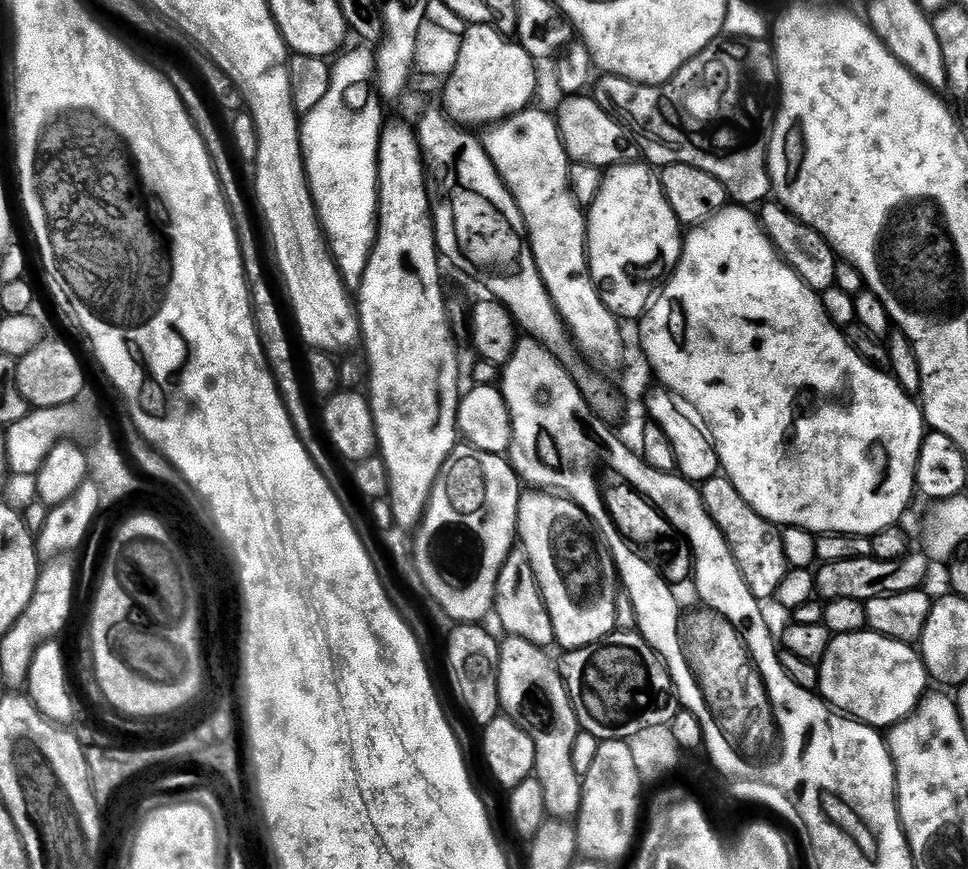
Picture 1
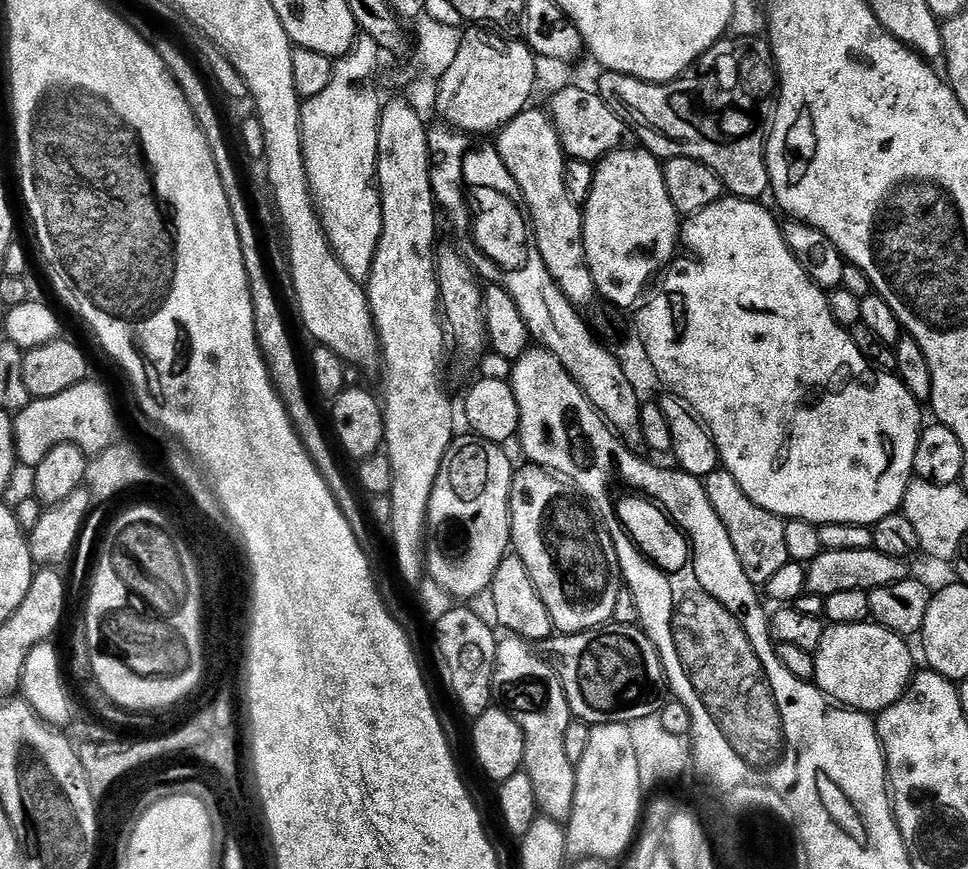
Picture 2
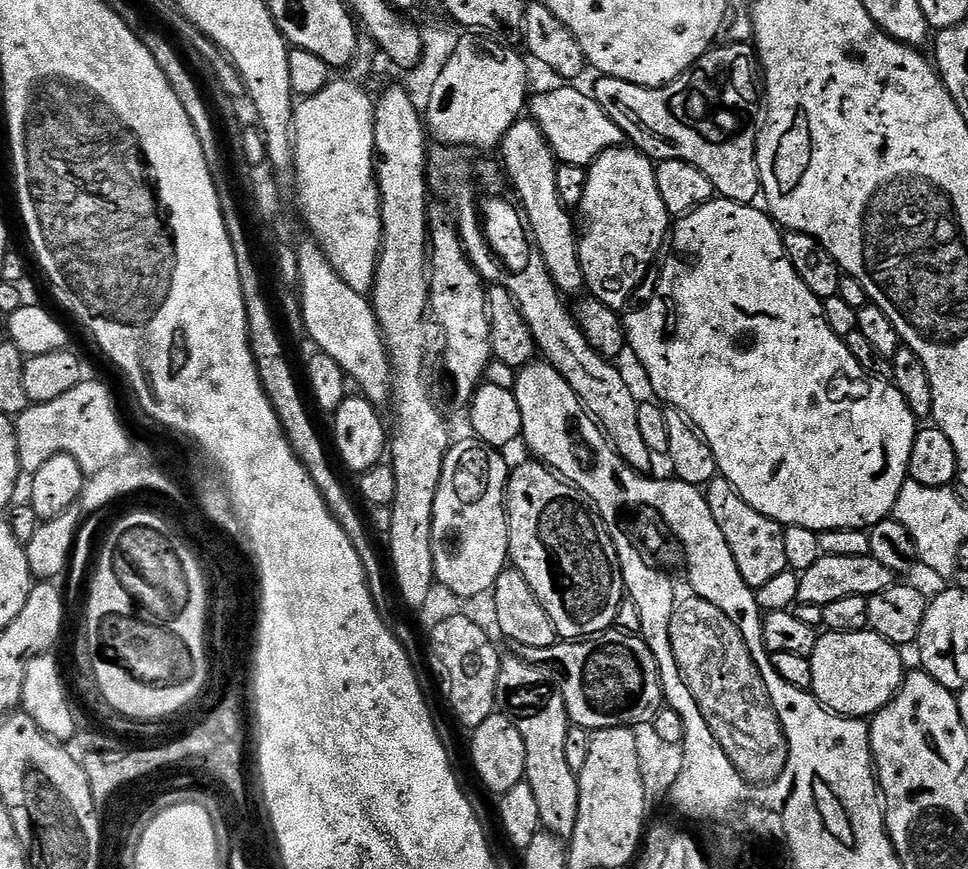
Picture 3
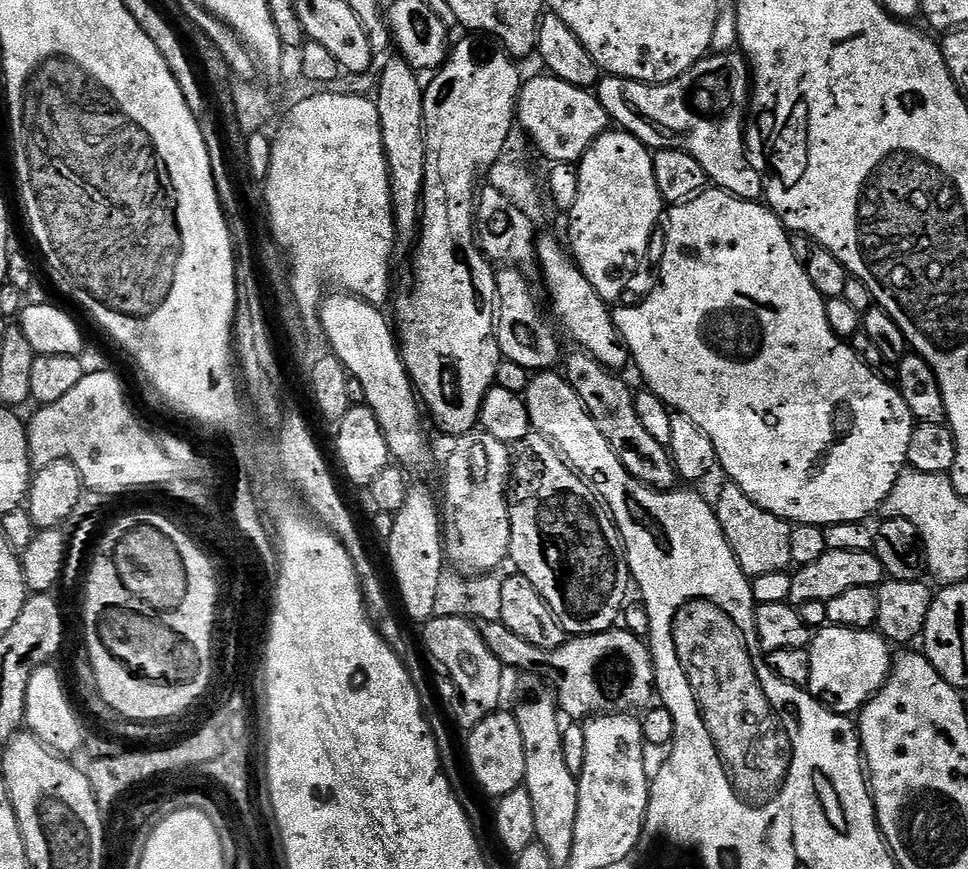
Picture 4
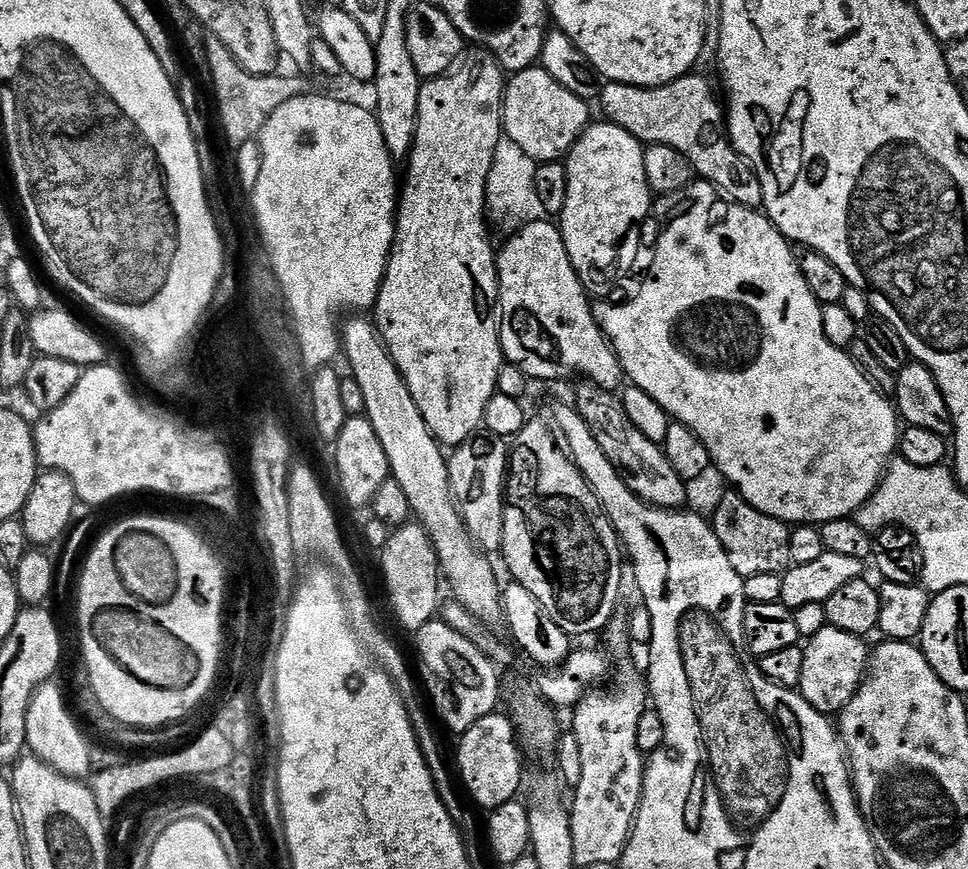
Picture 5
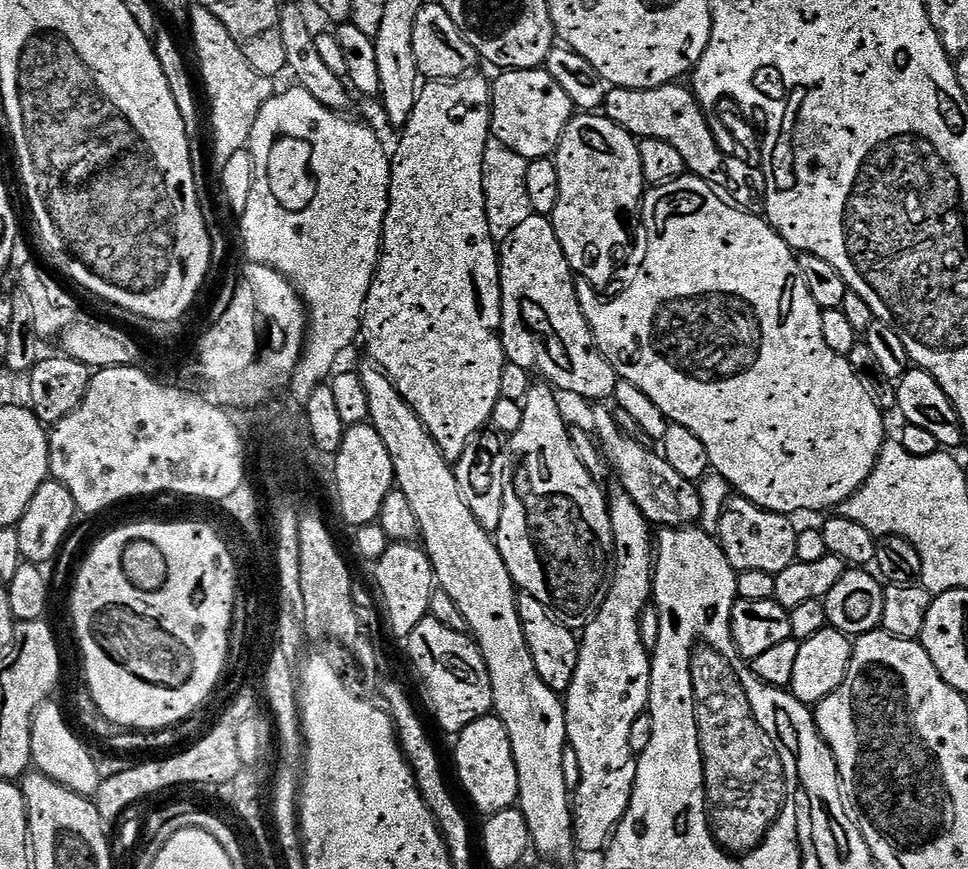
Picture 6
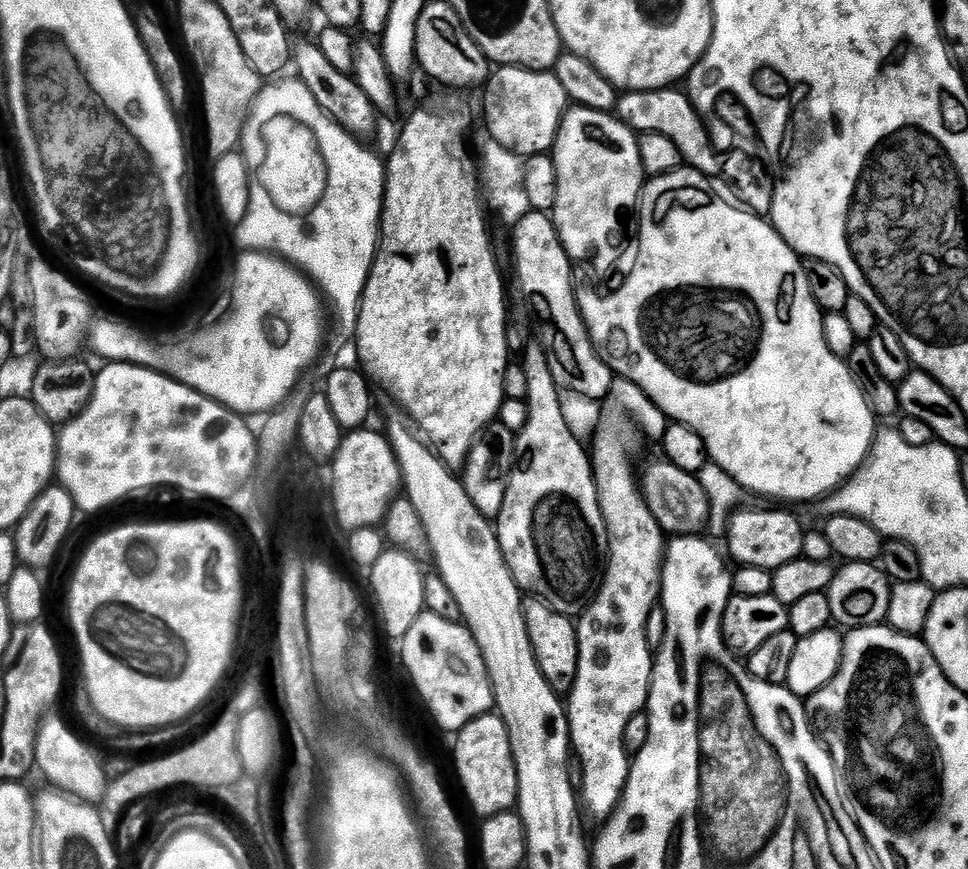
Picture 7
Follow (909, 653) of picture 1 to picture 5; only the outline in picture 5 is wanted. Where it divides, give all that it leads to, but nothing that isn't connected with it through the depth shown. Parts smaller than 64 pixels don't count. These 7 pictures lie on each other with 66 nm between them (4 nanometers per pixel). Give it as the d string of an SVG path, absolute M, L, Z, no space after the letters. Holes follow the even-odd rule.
M825 626L807 641L798 691L810 706L825 714L838 714L857 699L870 659L869 645L864 643L861 637L831 626Z

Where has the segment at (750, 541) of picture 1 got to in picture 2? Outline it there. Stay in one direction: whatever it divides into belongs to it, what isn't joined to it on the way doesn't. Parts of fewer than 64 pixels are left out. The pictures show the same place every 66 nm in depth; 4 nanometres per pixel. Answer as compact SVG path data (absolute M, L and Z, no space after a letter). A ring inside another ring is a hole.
M714 471L703 477L702 483L710 498L710 506L714 506L714 514L718 514L722 526L726 526L726 534L730 534L730 542L738 554L738 562L742 562L742 570L746 570L746 578L750 578L754 585L767 586L774 574L790 562L786 550L785 521L755 504L729 472Z

